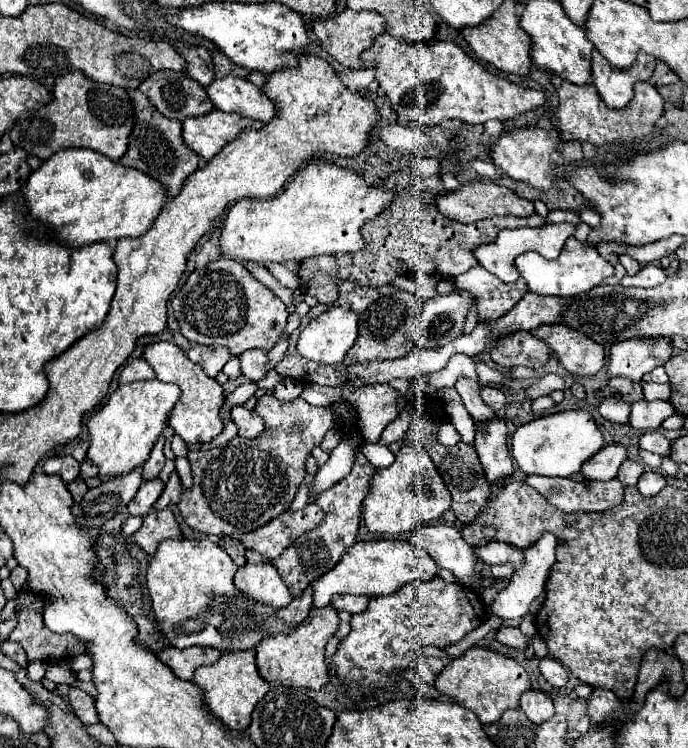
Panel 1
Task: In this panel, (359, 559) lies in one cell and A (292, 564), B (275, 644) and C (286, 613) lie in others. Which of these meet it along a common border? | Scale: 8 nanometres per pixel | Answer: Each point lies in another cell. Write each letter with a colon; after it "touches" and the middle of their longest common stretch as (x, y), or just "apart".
A: touches (335, 564)
B: touches (321, 607)
C: touches (312, 596)

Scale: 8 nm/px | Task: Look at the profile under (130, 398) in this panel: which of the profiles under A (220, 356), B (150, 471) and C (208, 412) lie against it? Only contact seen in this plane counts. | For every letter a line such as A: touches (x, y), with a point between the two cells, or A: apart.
A: apart
B: touches (150, 451)
C: touches (177, 398)

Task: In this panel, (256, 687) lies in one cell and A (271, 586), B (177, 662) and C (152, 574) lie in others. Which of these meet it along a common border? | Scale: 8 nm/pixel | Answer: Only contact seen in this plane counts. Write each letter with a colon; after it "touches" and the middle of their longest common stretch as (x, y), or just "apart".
A: apart
B: touches (200, 665)
C: touches (238, 649)

